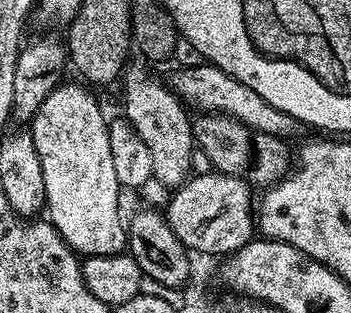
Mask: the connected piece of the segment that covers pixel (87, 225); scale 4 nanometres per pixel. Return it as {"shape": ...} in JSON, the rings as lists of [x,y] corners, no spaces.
{"shape":[[[62,83],[55,86],[47,99],[43,99],[31,122],[35,151],[39,151],[39,163],[43,167],[47,220],[55,226],[74,253],[85,257],[115,255],[127,249],[127,225],[124,220],[121,222],[123,190],[119,179],[115,179],[115,166],[111,160],[109,121],[97,106],[96,99],[88,93],[90,90],[81,85]]]}

